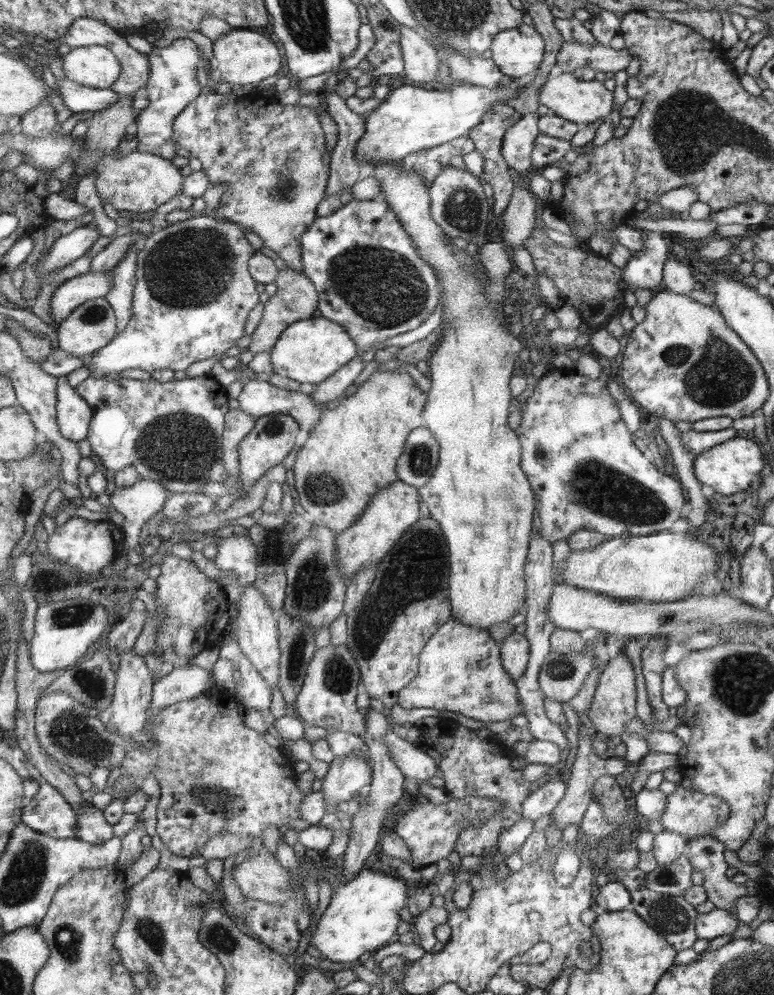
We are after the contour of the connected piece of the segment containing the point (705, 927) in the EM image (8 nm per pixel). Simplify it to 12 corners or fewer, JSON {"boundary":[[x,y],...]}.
{"boundary":[[724,909],[698,915],[699,938],[734,933],[739,916]]}

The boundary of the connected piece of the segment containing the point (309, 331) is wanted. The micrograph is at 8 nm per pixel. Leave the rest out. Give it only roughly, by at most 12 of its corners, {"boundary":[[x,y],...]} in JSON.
{"boundary":[[340,323],[288,325],[270,353],[275,374],[311,387],[358,348]]}

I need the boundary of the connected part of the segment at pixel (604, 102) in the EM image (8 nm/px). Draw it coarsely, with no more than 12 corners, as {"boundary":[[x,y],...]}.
{"boundary":[[573,73],[549,78],[539,101],[581,125],[599,122],[614,106],[603,81]]}

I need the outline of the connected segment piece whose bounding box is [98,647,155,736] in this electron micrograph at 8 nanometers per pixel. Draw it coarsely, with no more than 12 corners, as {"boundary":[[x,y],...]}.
{"boundary":[[133,647],[119,654],[110,706],[118,735],[146,726],[155,681]]}

